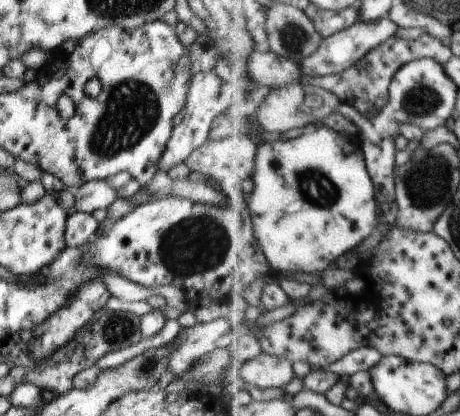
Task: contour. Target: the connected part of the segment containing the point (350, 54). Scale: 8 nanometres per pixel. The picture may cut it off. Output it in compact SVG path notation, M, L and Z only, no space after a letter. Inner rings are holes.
M389 17L379 19L379 23L377 21L375 23L363 23L360 20L350 29L327 37L321 47L311 57L299 61L299 65L301 65L299 69L303 71L303 77L324 77L343 73L343 71L346 71L349 67L352 67L355 63L363 59L369 51L377 49L377 47L381 46L381 43L385 43L385 41L396 36L399 29L397 23L393 23Z

